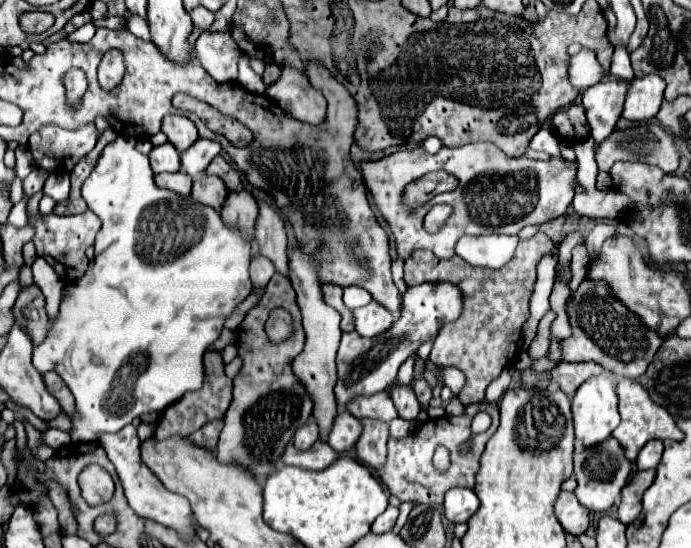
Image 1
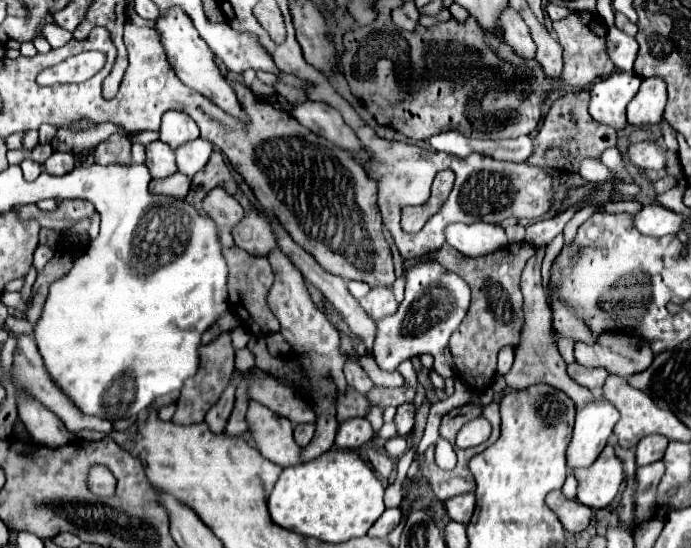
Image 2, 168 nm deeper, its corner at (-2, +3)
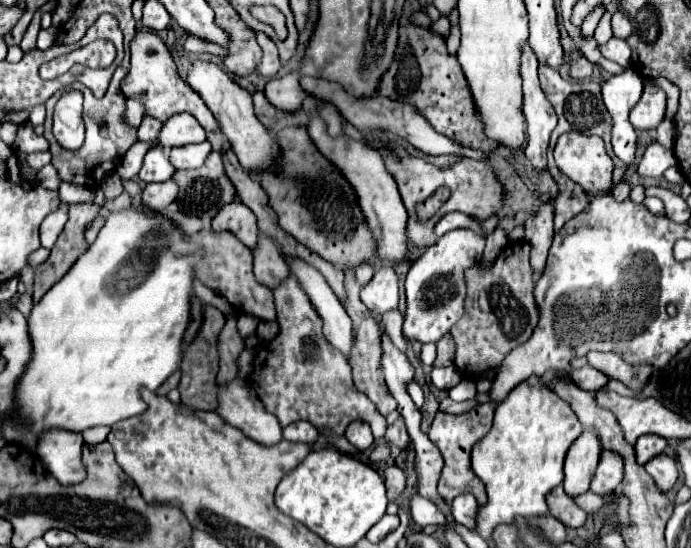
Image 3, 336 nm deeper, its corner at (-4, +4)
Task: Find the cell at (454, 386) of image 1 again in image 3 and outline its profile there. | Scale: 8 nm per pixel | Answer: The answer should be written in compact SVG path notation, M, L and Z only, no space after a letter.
M456 228L446 232L434 246L430 246L416 262L412 262L410 272L406 276L406 320L404 320L404 336L408 340L438 342L464 314L464 298L466 298L466 282L464 270L478 262L484 250L484 238L470 228Z

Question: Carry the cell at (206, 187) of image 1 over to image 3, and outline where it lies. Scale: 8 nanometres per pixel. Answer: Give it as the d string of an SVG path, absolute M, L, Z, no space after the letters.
M236 198L232 204L224 206L216 218L212 220L212 228L216 232L232 232L244 246L248 246L250 250L256 246L258 242L258 226L256 226L256 216L252 216L252 210L244 204L240 204L240 200Z

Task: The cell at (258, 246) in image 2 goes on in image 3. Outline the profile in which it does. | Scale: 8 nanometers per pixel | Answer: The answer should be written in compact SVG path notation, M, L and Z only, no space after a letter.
M262 236L258 242L260 244L252 250L252 254L254 254L254 274L256 274L256 280L260 280L260 284L274 290L290 276L290 268L284 262L284 258L282 258L278 246L274 244L274 240Z

